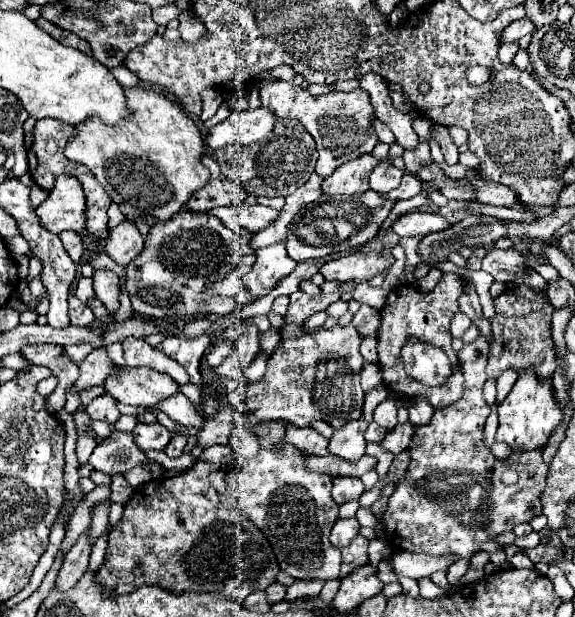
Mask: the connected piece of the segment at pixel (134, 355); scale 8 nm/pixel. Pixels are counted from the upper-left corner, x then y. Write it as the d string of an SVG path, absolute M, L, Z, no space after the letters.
M124 338L122 340L122 348L124 348L124 360L126 366L132 368L152 368L164 374L170 374L176 382L180 382L180 386L188 384L188 374L182 366L178 366L178 362L174 362L172 358L162 356L160 350L156 350L154 346L148 346L142 338Z

